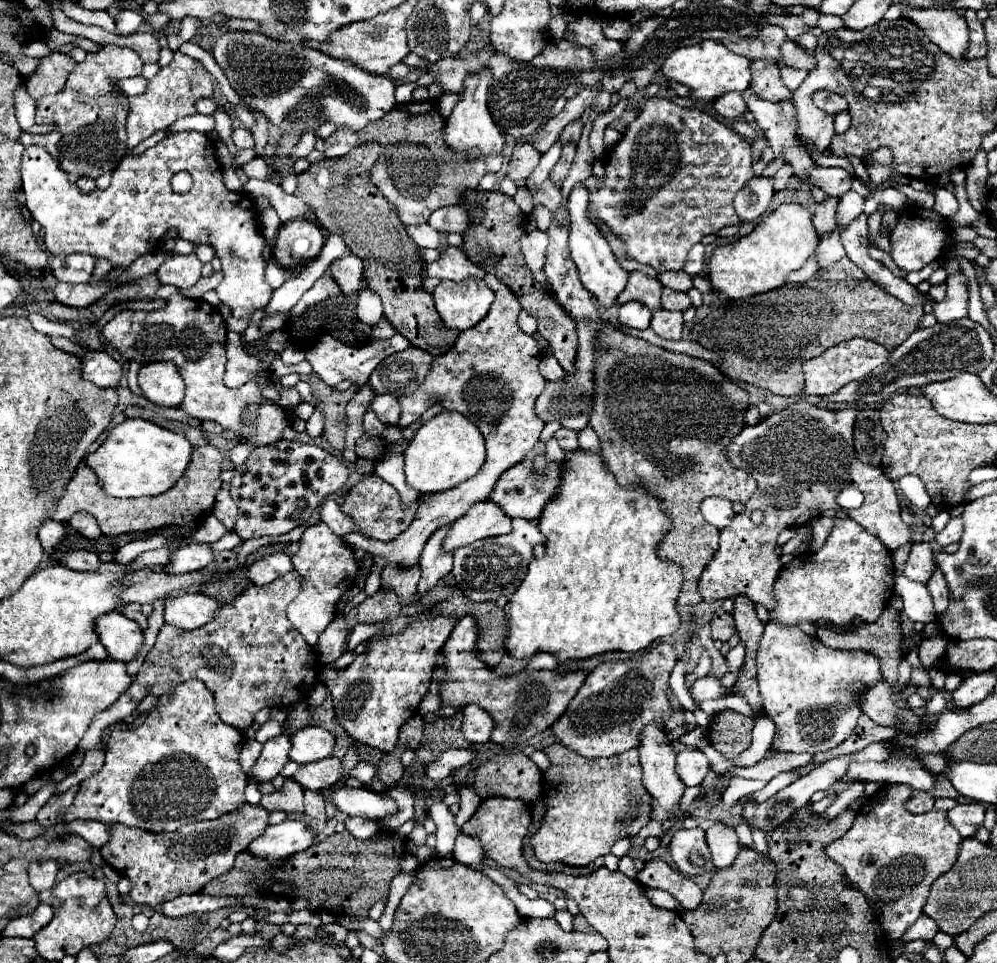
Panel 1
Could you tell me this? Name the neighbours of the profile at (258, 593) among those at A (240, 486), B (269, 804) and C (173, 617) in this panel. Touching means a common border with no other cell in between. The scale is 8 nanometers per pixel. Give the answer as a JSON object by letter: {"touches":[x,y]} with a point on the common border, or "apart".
{"A":"apart","B":"apart","C":{"touches":[195,627]}}

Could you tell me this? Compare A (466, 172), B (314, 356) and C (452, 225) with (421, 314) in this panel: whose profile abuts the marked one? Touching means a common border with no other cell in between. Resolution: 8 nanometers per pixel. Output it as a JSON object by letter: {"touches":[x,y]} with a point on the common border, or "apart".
{"A":{"touches":[370,178]},"B":{"touches":[406,338]},"C":"apart"}

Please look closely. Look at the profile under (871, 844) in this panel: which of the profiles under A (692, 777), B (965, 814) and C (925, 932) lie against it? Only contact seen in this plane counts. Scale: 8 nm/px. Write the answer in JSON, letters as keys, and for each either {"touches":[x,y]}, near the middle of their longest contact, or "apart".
{"A":"apart","B":{"touches":[954,826]},"C":{"touches":[910,925]}}

